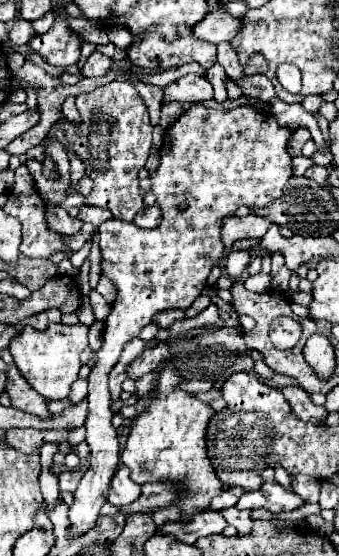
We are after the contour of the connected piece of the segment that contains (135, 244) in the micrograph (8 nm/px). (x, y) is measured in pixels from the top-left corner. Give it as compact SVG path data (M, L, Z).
M192 104L182 116L166 130L164 144L160 148L160 166L156 170L156 178L152 180L152 192L156 194L156 202L162 210L162 222L156 228L138 228L134 222L108 220L98 226L100 230L100 274L106 276L118 290L118 296L112 304L112 310L106 318L104 342L96 352L96 362L88 376L88 418L86 418L86 442L90 446L90 466L84 472L78 490L74 492L74 504L70 506L70 536L80 536L88 532L100 514L100 508L106 504L106 494L110 488L110 478L114 476L120 464L120 444L116 428L112 426L112 410L110 410L110 388L108 374L114 364L120 360L124 346L140 336L142 328L148 326L154 314L164 310L190 308L190 304L202 294L206 286L206 278L210 270L222 264L224 244L222 244L222 224L224 218L234 216L240 206L262 208L282 196L284 184L292 178L292 164L288 154L290 130L276 124L274 116L262 112L254 106L236 106L232 110L214 110L202 104Z

